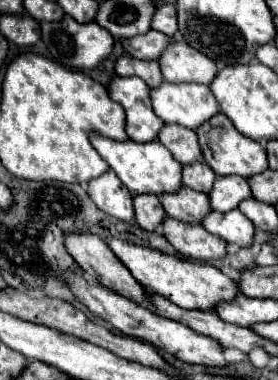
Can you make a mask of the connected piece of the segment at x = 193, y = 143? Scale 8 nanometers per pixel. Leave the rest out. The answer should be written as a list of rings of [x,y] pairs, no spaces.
[[[163,125],[157,135],[157,141],[163,143],[171,151],[171,155],[183,165],[203,161],[197,135],[191,129],[185,129],[181,125]]]

